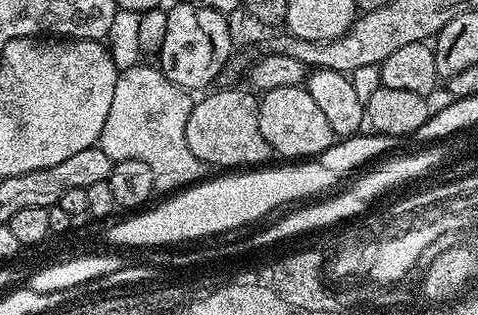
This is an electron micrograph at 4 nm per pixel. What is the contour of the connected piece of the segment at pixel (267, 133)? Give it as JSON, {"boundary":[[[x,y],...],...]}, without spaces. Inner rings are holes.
{"boundary":[[[282,86],[278,90],[270,90],[259,97],[258,126],[262,130],[262,138],[272,147],[273,153],[280,158],[320,158],[324,151],[334,143],[330,130],[330,122],[322,115],[322,109],[310,98],[307,87]]]}

